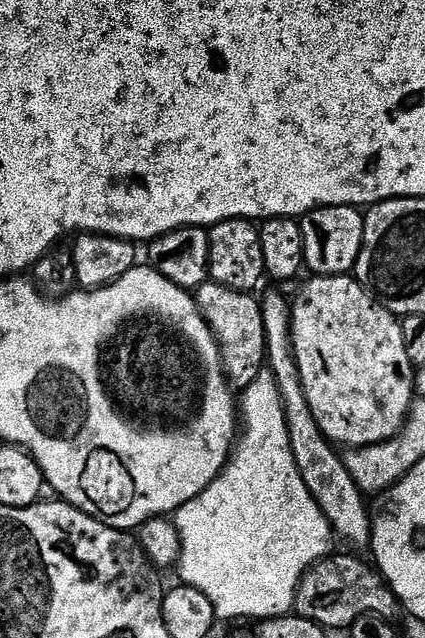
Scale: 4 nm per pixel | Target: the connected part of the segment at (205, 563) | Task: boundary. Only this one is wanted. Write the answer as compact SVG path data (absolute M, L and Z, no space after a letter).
M263 367L256 375L256 379L252 379L252 383L248 383L248 387L241 390L240 429L240 436L237 438L230 458L227 459L226 465L220 471L218 478L200 495L196 495L196 499L184 503L184 507L180 507L177 513L173 514L172 520L178 529L180 543L182 544L182 554L178 557L176 569L177 572L182 572L181 580L185 584L191 585L196 591L200 591L204 595L208 595L208 599L214 608L215 618L222 620L223 617L226 621L234 621L237 617L254 617L253 619L284 617L293 610L298 587L302 584L302 578L306 576L308 570L313 565L317 565L319 561L331 556L332 530L328 519L320 511L316 499L312 499L312 495L294 462L292 447L290 446L290 432L286 427L286 409L282 406L282 394L278 392L278 384L269 368Z

